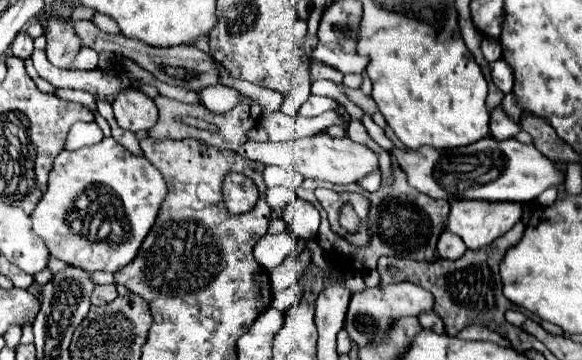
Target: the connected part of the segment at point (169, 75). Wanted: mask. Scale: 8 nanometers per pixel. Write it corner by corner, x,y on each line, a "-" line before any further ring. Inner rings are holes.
72,21
78,37
82,39
82,43
98,53
108,51
114,55
122,55
134,63
138,63
142,69
150,71
158,81
164,81
168,85
180,85
184,89
190,91
200,91
202,87
208,85
216,85
218,83
218,69
216,63
200,49
196,49
194,45
178,45
178,47
168,47
168,49
158,49
158,47
150,47
146,43
138,43
136,39
126,39
122,33
118,35
106,35
102,31
98,31
98,27
94,27
92,21

